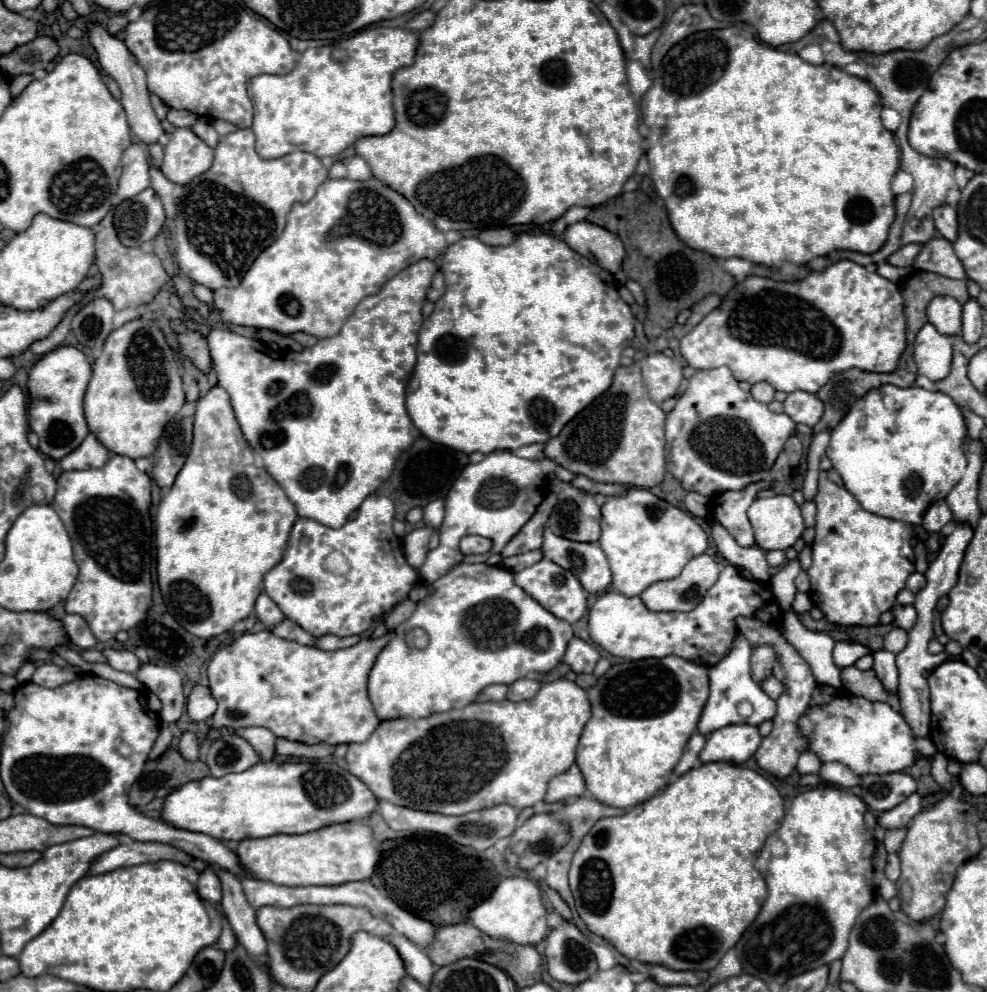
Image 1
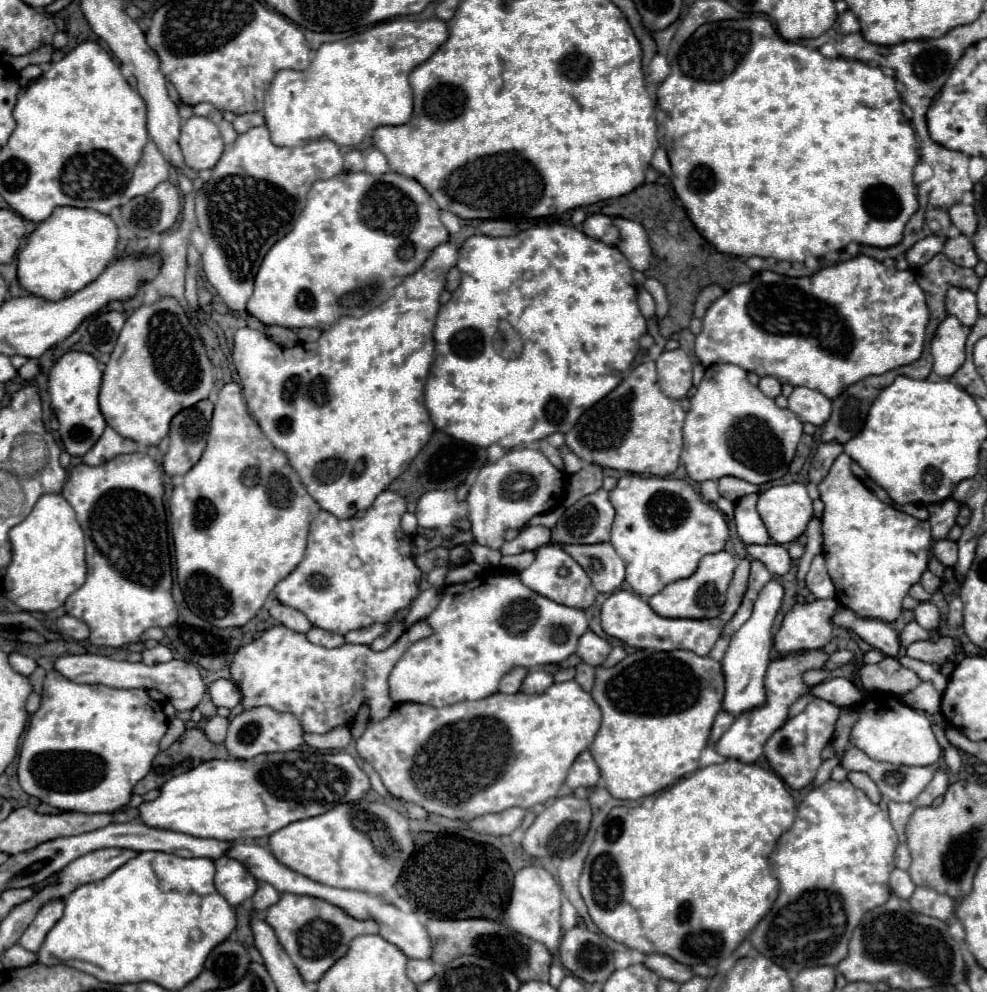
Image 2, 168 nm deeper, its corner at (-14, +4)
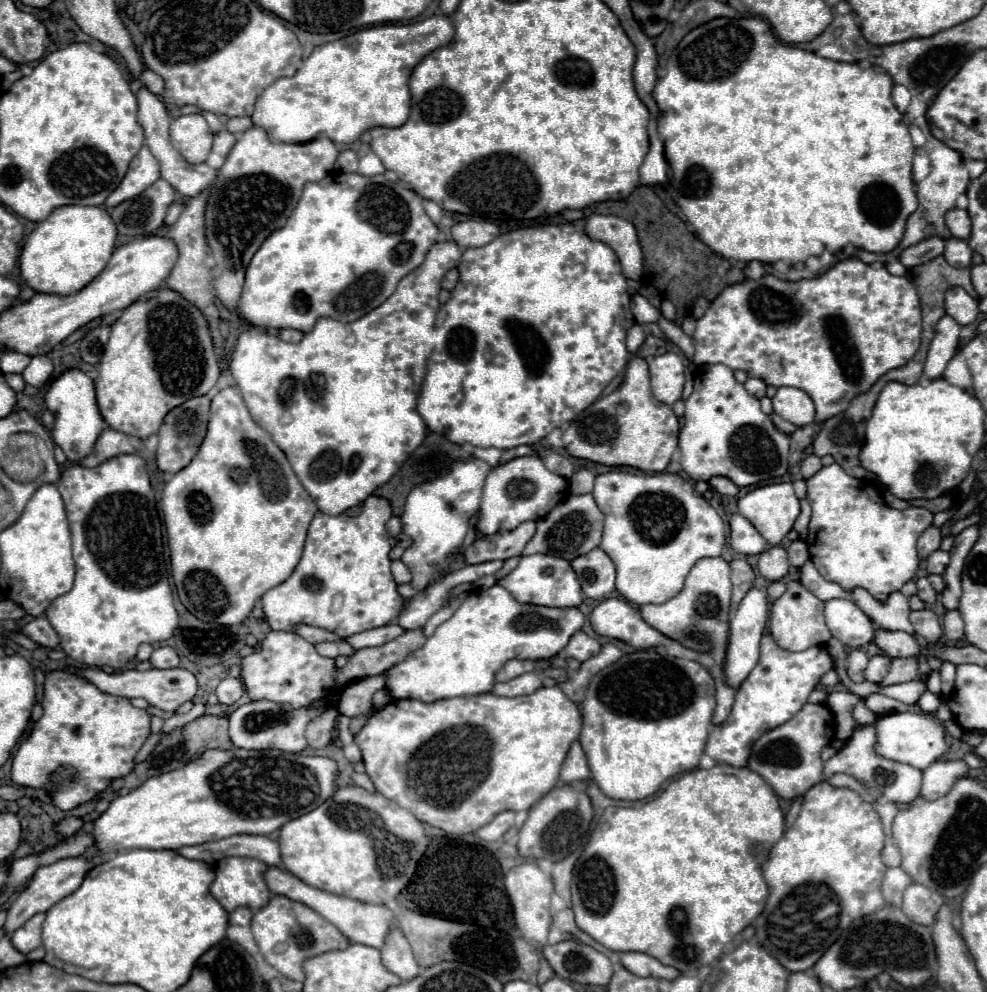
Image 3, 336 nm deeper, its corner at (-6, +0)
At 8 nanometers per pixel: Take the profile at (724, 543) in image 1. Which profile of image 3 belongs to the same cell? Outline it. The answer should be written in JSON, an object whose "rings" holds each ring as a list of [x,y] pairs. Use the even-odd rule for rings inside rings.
{"rings":[[[772,546],[772,548],[768,548],[766,552],[760,554],[758,570],[768,580],[780,580],[780,578],[784,578],[788,568],[790,568],[788,556],[786,556],[786,550],[782,546]]]}

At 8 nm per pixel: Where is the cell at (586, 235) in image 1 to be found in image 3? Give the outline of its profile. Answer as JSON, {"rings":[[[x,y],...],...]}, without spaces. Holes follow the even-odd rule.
{"rings":[[[592,214],[586,218],[586,232],[594,240],[608,244],[620,264],[626,278],[640,281],[643,275],[643,254],[636,228],[618,216],[600,216]]]}

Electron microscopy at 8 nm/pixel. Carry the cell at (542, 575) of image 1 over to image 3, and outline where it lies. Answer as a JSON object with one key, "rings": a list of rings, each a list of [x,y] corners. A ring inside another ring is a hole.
{"rings":[[[520,556],[518,566],[504,578],[498,580],[502,588],[506,588],[518,602],[522,604],[538,604],[538,606],[556,606],[570,608],[580,606],[582,588],[568,560],[560,560],[558,556]]]}

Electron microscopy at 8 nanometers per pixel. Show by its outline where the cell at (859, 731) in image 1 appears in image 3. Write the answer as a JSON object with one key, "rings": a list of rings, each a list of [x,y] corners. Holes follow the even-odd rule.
{"rings":[[[946,700],[940,702],[938,710],[934,714],[922,714],[922,712],[890,712],[888,716],[878,716],[876,720],[876,730],[878,730],[878,742],[876,742],[876,752],[880,756],[910,764],[914,768],[928,768],[932,762],[936,762],[948,748],[946,744],[946,730],[944,722],[952,720],[952,712]]]}

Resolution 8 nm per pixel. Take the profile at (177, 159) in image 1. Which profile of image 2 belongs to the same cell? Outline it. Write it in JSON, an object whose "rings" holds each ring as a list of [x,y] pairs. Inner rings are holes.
{"rings":[[[192,116],[182,124],[180,148],[186,166],[196,172],[202,172],[218,164],[224,152],[224,142],[220,138],[218,126],[212,120]]]}

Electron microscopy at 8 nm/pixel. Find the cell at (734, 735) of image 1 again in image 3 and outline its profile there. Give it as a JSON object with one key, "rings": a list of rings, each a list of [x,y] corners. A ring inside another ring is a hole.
{"rings":[[[766,632],[762,636],[762,642],[760,642],[760,660],[758,664],[754,666],[754,670],[746,676],[746,680],[738,686],[736,690],[736,700],[734,700],[734,706],[732,706],[732,712],[730,716],[718,724],[718,726],[712,726],[712,732],[708,736],[708,742],[706,742],[706,754],[712,756],[716,762],[724,762],[724,764],[730,764],[730,766],[736,766],[736,768],[742,768],[746,766],[748,762],[748,756],[750,756],[750,750],[752,750],[752,744],[768,730],[788,722],[806,702],[808,702],[808,696],[810,692],[820,684],[820,678],[834,666],[826,646],[812,646],[804,652],[788,652],[788,650],[782,650],[774,638]]]}

